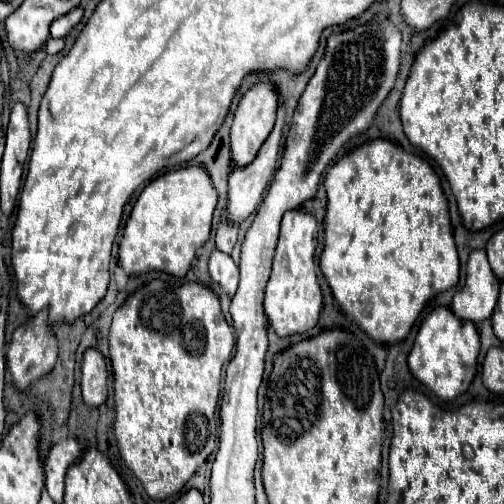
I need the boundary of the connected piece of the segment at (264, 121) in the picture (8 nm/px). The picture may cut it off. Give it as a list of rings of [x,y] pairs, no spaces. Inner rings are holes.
[[[269,80],[257,82],[255,86],[251,86],[241,96],[239,106],[235,110],[233,126],[231,126],[231,154],[233,154],[235,166],[245,166],[257,156],[257,150],[261,148],[261,144],[265,142],[265,138],[271,134],[271,130],[275,126],[277,102],[279,102],[279,94],[277,94],[277,90],[273,88],[273,84]]]

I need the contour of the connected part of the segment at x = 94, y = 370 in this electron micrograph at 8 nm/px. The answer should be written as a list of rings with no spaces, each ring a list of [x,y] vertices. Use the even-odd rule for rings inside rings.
[[[89,348],[83,354],[81,364],[81,388],[85,404],[99,408],[107,400],[107,366],[99,350]]]

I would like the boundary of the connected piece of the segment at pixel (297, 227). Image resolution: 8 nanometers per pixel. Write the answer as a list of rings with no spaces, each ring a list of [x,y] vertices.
[[[303,208],[289,210],[281,222],[281,236],[273,260],[273,272],[265,288],[265,314],[269,324],[279,336],[303,334],[317,324],[323,294],[315,272],[315,250],[317,250],[317,220]]]

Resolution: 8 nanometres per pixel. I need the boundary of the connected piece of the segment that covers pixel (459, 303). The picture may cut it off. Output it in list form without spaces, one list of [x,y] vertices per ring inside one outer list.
[[[473,250],[469,254],[465,286],[455,292],[451,310],[457,318],[479,324],[491,318],[499,296],[499,278],[489,268],[485,250]]]

